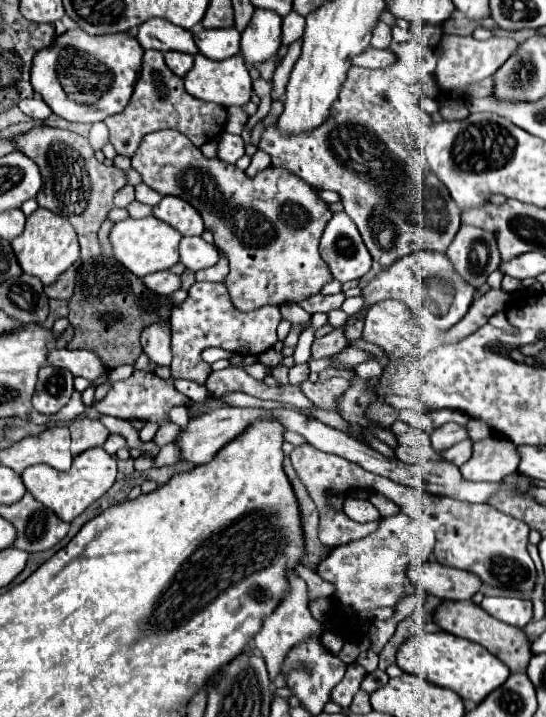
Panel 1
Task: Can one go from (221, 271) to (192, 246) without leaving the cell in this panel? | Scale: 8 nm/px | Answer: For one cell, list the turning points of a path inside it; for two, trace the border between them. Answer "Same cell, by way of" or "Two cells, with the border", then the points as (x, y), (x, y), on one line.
Two cells, with the border (195, 272), (202, 271), (208, 269), (209, 267), (212, 267), (213, 265), (216, 265), (219, 262), (219, 259)

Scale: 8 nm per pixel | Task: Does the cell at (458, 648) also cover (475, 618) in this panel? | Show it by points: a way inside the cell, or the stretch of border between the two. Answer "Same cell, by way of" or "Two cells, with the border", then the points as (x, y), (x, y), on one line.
Two cells, with the border (442, 630), (451, 633), (451, 635), (456, 635), (457, 637), (462, 637), (482, 645), (489, 653), (492, 653), (510, 669)

